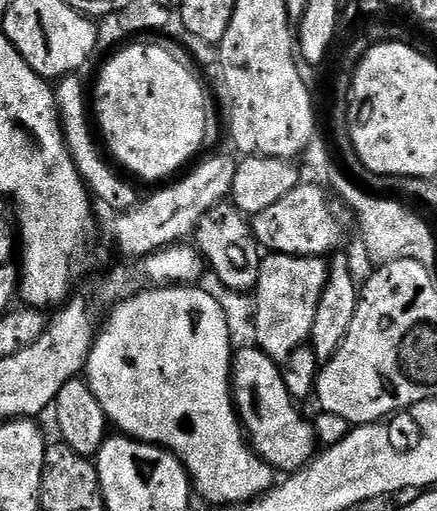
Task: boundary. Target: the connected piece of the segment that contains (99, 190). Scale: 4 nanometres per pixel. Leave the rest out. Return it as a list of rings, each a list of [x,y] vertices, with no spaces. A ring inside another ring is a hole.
[[[69,76],[55,83],[56,103],[60,108],[60,121],[64,124],[64,139],[68,141],[68,151],[76,161],[76,171],[83,176],[84,185],[88,187],[97,203],[109,206],[115,212],[127,212],[140,205],[142,194],[139,194],[127,177],[119,178],[112,171],[113,163],[104,162],[105,155],[96,151],[92,138],[88,135],[88,114],[90,118],[90,98],[84,95],[84,82],[80,76]]]

